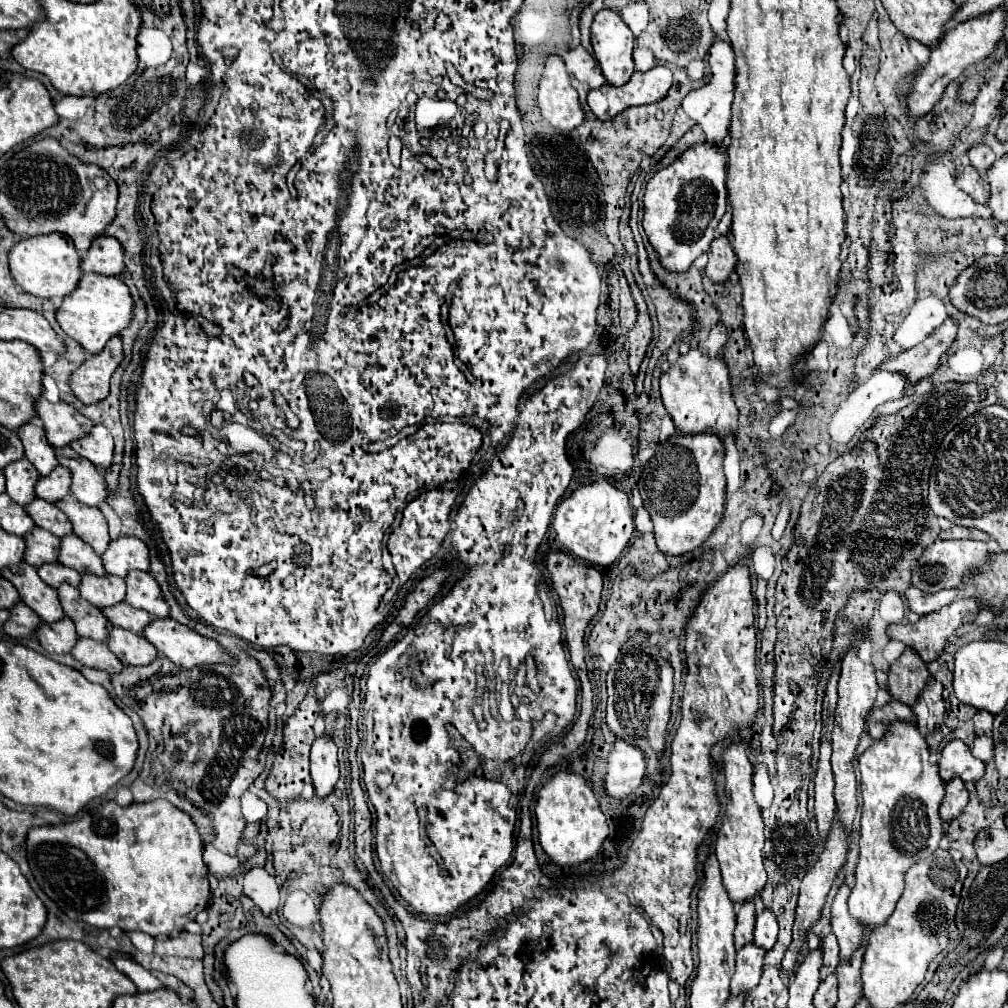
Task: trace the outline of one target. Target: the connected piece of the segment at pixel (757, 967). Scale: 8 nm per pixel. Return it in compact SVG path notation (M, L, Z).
M748 944L742 950L738 950L736 956L736 974L732 978L730 984L730 992L732 996L748 996L760 982L760 974L762 974L762 966L764 966L764 954L762 948Z

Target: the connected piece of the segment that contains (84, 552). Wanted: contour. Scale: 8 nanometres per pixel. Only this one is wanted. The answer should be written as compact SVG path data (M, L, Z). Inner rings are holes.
M64 536L62 548L60 548L60 564L70 566L82 574L94 574L94 576L106 576L108 572L102 568L102 558L84 542L78 540L78 536Z

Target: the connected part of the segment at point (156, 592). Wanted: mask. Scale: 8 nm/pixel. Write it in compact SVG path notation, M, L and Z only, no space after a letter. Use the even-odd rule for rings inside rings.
M130 572L126 576L126 586L126 602L130 606L146 610L152 618L170 616L170 606L166 606L166 600L162 600L158 582L154 576L150 576L150 572Z

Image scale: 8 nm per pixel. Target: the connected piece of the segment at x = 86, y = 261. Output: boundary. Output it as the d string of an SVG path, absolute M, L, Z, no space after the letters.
M98 236L90 250L82 258L84 272L96 272L104 276L120 276L126 270L124 246L112 236Z

